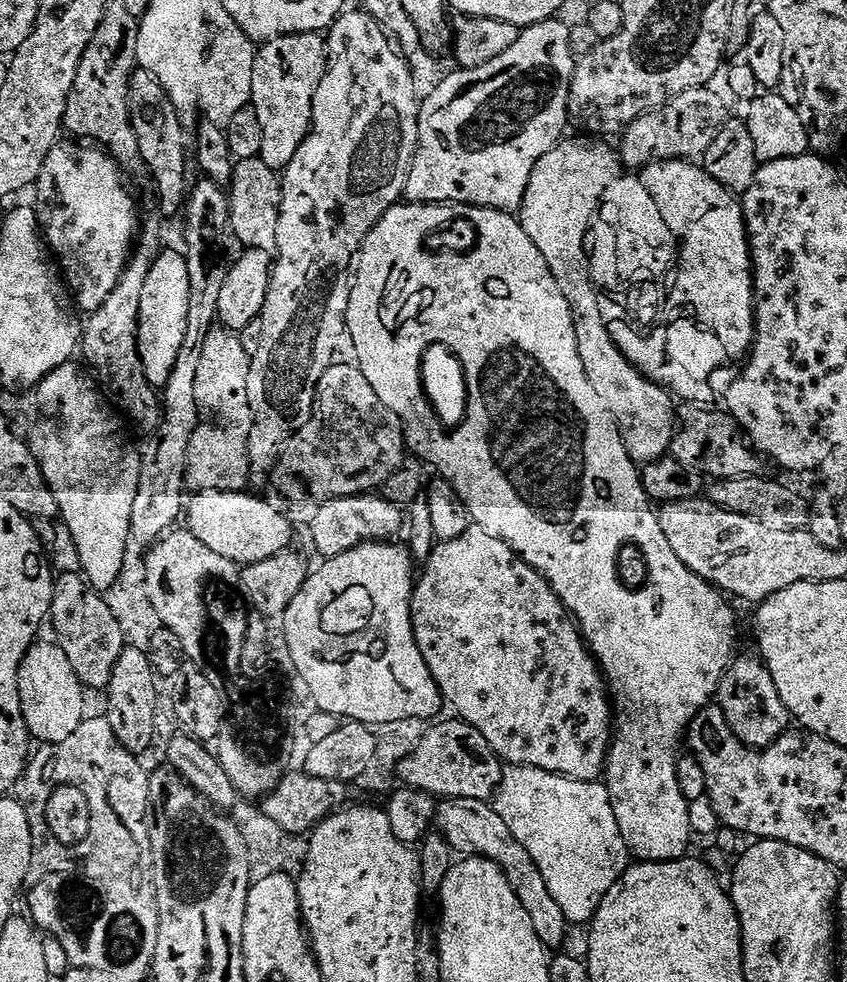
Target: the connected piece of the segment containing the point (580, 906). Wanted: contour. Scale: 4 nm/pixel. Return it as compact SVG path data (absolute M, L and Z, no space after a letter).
M508 766L503 769L500 785L496 789L494 795L494 807L498 815L502 818L502 822L506 822L506 826L510 834L514 836L517 842L524 848L529 858L536 864L538 870L542 874L542 878L546 882L546 890L550 890L550 894L554 898L554 902L558 902L558 906L562 910L562 914L568 919L569 925L576 924L587 925L591 921L592 915L596 913L596 907L600 904L602 895L602 884L600 888L600 879L604 876L604 871L608 868L608 863L612 860L612 839L617 839L616 819L612 810L612 799L608 793L607 783L593 782L590 780L572 780L569 776L559 776L553 772L548 772L544 768L530 768L527 766Z

